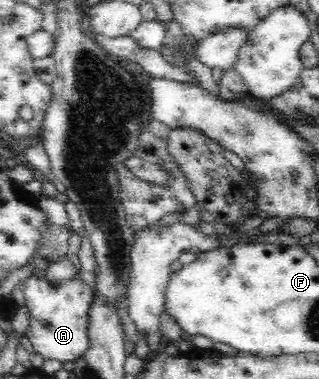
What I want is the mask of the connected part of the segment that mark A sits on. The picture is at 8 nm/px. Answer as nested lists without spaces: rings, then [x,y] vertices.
[[[39,272],[25,280],[25,303],[31,311],[31,326],[26,335],[34,351],[44,359],[76,362],[93,346],[89,323],[96,295],[77,277],[62,287],[52,287],[44,275],[45,272]]]

